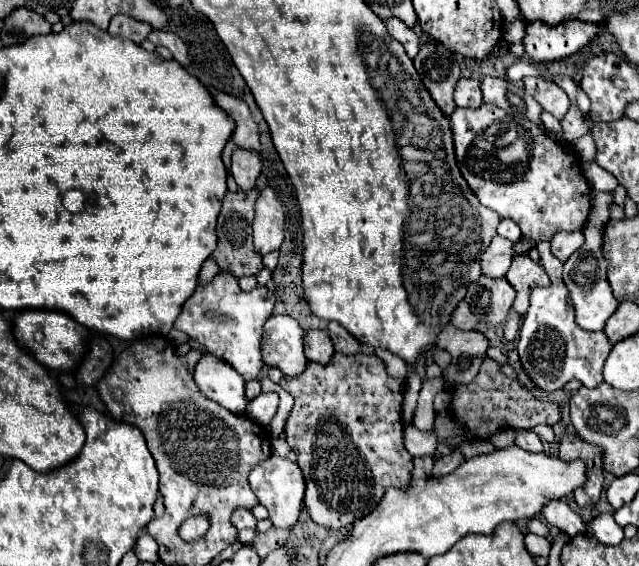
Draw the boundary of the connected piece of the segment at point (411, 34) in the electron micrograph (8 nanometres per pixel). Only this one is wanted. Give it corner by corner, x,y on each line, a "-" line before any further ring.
395,16
393,18
387,18
385,20
385,26
387,26
389,34
405,46
409,58
415,58
415,54
419,52
419,36
415,34
415,30
409,28
407,24
403,24
403,20
399,20

